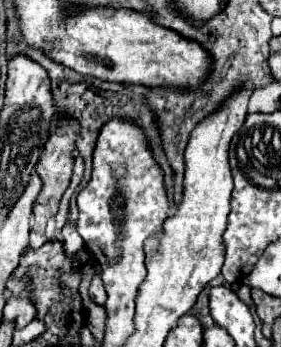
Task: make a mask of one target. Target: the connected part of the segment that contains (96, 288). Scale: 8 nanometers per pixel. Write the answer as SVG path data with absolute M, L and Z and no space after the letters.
M94 273L92 277L92 283L90 283L90 289L88 289L88 295L92 301L104 305L106 301L106 291L104 291L104 283L102 283L102 277L98 273Z

